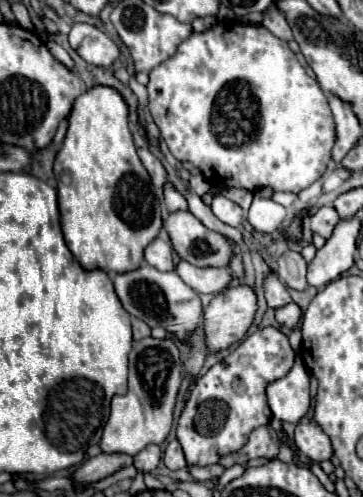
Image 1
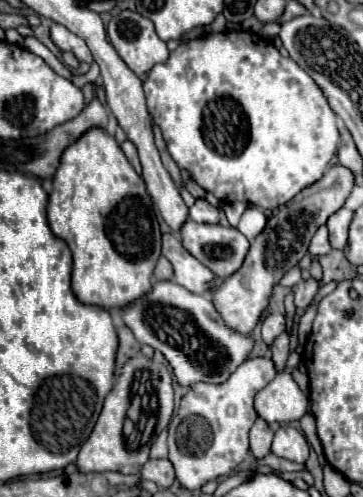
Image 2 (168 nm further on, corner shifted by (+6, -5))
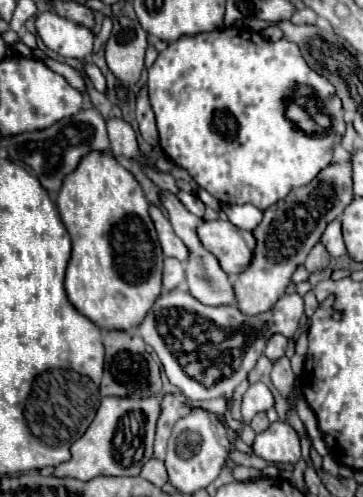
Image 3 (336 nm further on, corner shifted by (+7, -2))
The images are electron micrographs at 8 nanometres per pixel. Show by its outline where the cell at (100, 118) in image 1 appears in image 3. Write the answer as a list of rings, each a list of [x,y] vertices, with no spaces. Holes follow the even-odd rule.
[[[90,152],[80,160],[76,172],[64,178],[58,194],[58,212],[72,238],[72,258],[66,268],[64,288],[70,304],[90,318],[100,330],[132,330],[142,324],[148,310],[162,292],[164,254],[148,214],[148,202],[134,176],[108,152]]]

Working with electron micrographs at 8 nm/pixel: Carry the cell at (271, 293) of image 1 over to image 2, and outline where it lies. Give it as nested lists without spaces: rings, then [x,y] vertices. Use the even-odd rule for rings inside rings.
[[[269,313],[265,319],[263,319],[263,327],[261,327],[261,333],[263,333],[263,341],[267,345],[273,343],[273,339],[285,331],[285,315],[283,313]]]

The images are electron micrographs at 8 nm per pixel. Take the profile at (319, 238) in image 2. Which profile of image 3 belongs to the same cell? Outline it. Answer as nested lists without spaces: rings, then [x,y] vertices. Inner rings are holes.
[[[316,244],[316,246],[312,248],[312,252],[308,254],[308,258],[306,258],[306,262],[304,262],[304,268],[306,268],[308,272],[320,272],[320,270],[324,270],[324,268],[328,266],[328,262],[330,262],[328,250],[326,250],[322,244]]]

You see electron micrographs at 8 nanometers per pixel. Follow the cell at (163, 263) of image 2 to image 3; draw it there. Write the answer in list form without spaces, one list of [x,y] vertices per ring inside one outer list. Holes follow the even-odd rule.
[[[166,258],[164,260],[164,288],[174,290],[184,282],[184,264],[176,258]]]

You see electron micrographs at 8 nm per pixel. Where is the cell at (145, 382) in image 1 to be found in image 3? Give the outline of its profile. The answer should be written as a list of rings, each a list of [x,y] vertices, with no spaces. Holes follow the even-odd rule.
[[[102,398],[90,428],[70,446],[72,458],[54,468],[60,478],[92,480],[96,476],[138,476],[142,466],[152,458],[154,428],[160,416],[160,402],[148,400],[116,400]]]

